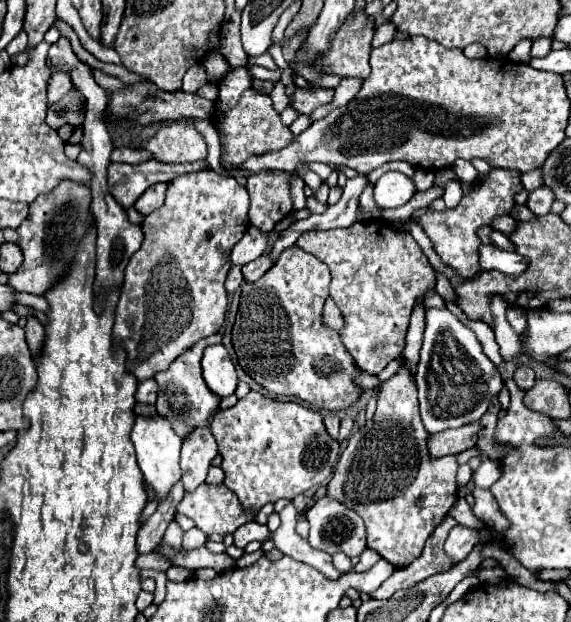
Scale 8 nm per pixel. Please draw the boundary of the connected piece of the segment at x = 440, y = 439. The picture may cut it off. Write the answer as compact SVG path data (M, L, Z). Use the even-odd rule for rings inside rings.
M468 423L458 429L448 429L436 435L428 435L428 453L432 455L432 459L438 459L438 457L456 455L464 449L470 449L476 445L478 429L480 423Z

